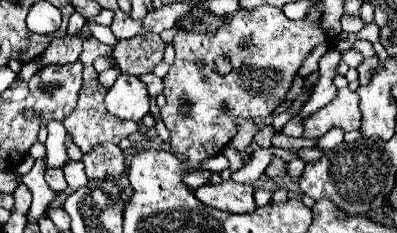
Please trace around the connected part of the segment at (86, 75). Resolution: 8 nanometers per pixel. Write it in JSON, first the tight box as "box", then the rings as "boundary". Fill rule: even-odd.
{"box":[61,38,137,152],"boundary":[[[89,38],[87,42],[83,42],[83,54],[81,54],[81,64],[83,64],[83,86],[79,92],[79,102],[75,106],[75,110],[71,112],[71,116],[65,116],[61,120],[61,124],[65,126],[65,130],[71,134],[73,142],[81,148],[81,152],[89,152],[93,146],[103,144],[103,142],[113,142],[119,144],[123,138],[127,138],[129,134],[137,132],[137,124],[135,122],[127,122],[127,120],[119,120],[115,116],[111,116],[105,108],[105,94],[107,88],[99,84],[97,80],[97,72],[93,68],[93,60],[103,56],[103,54],[111,54],[113,50],[107,48],[105,44],[99,44],[95,38]]]}

